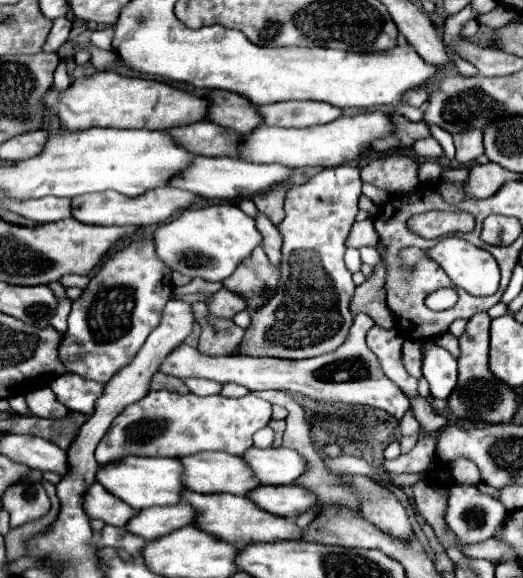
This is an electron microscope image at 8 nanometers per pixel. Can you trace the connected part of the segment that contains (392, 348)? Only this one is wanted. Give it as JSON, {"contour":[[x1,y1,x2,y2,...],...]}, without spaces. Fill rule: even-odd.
{"contour":[[373,327,367,333,367,347,377,355,385,375,397,383,397,387,407,393,407,395,415,395,417,393,417,379,411,377,401,361,401,345,403,345,403,337,399,335,399,331,391,329,391,331,383,331,381,327]]}

